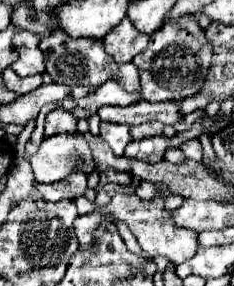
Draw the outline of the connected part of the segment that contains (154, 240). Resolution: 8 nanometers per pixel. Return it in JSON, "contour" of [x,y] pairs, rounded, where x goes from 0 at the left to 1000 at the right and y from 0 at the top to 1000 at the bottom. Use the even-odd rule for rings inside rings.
{"contour":[[[500,675],[466,717],[440,717],[423,724],[415,738],[380,745],[380,752],[355,752],[329,766],[321,780],[321,815],[329,815],[329,836],[338,836],[338,857],[346,871],[389,871],[389,857],[406,850],[397,836],[397,808],[423,801],[440,780],[457,773],[543,773],[543,794],[560,801],[560,815],[577,822],[594,864],[628,885],[628,892],[697,892],[714,899],[731,920],[765,927],[799,906],[816,906],[842,878],[842,815],[833,808],[808,808],[808,801],[765,801],[739,787],[739,759],[731,759],[731,738],[705,731],[705,710],[697,696],[662,696],[662,703],[611,703],[594,696],[585,682],[517,682]],[[705,745],[705,766],[688,766],[688,752]]]}

